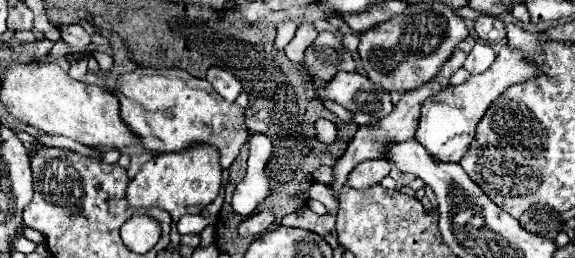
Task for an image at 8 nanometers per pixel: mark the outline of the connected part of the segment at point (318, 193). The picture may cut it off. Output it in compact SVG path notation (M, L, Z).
M316 182L316 184L310 188L310 200L322 202L322 204L326 206L328 214L336 214L336 212L338 212L338 200L336 200L336 196L332 194L332 190L330 190L328 186L324 186L324 184L318 184L318 182Z

